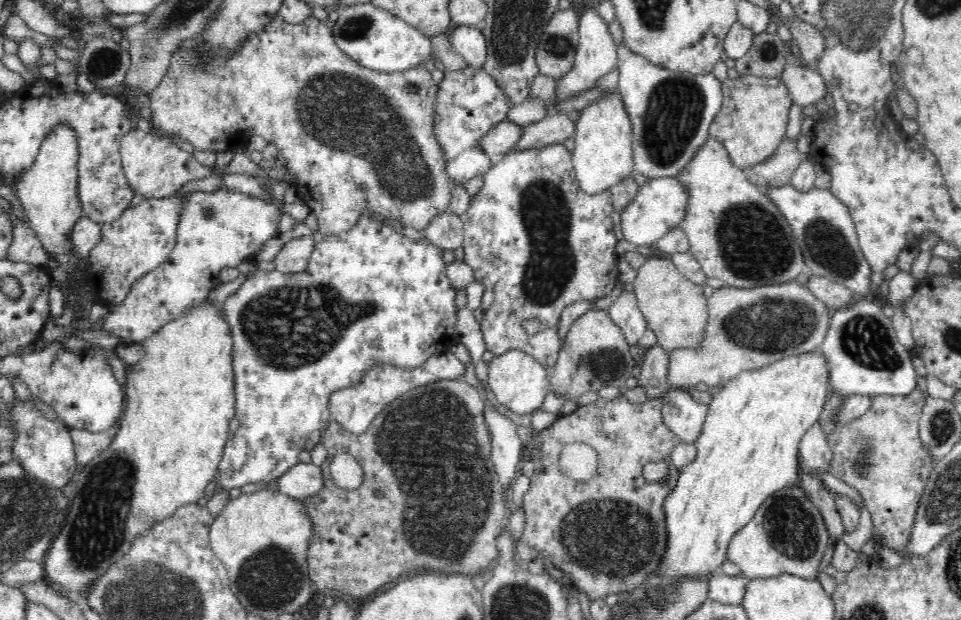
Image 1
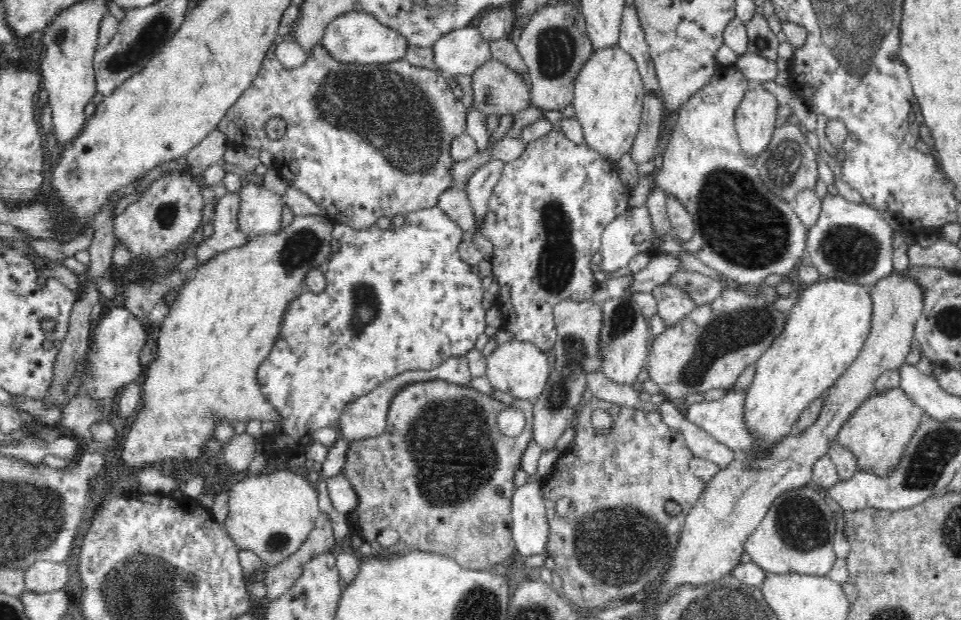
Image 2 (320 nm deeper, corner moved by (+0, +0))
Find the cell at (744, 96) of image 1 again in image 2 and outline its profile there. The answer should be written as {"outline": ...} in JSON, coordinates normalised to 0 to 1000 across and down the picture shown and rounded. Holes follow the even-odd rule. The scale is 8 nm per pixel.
{"outline":[[[781,137],[775,148],[774,158],[765,181],[765,208],[771,240],[777,250],[786,253],[797,242],[806,205],[813,197],[812,187],[807,181],[810,171],[807,155],[794,139]]]}

